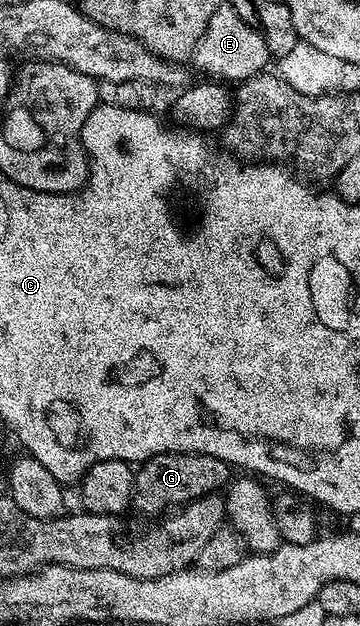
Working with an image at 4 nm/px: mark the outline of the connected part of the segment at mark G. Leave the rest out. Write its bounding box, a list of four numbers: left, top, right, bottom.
[132,453,232,515]

